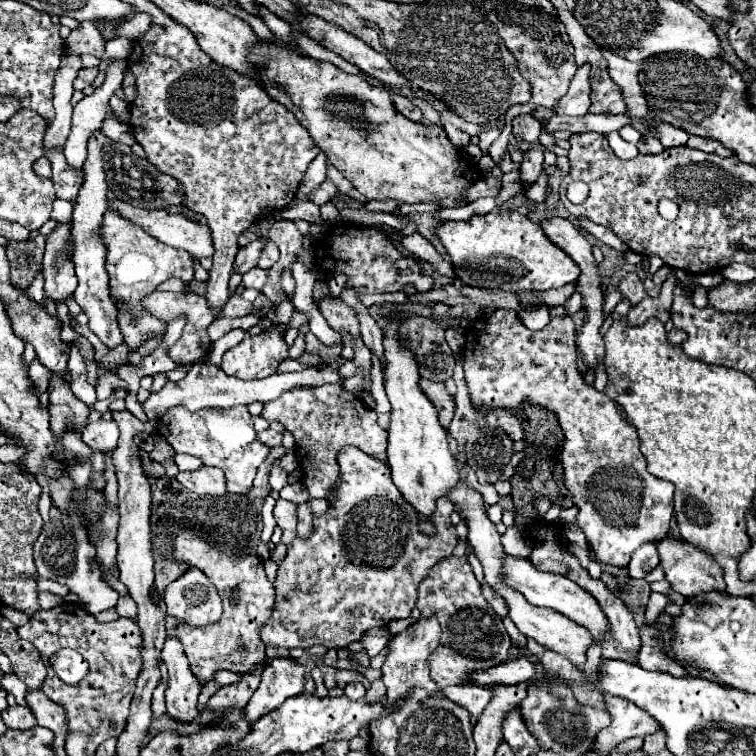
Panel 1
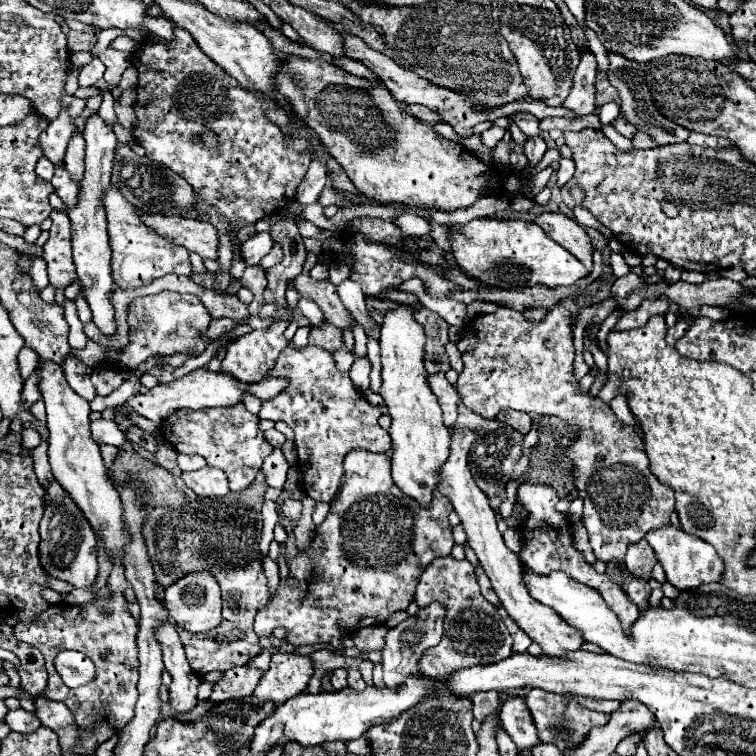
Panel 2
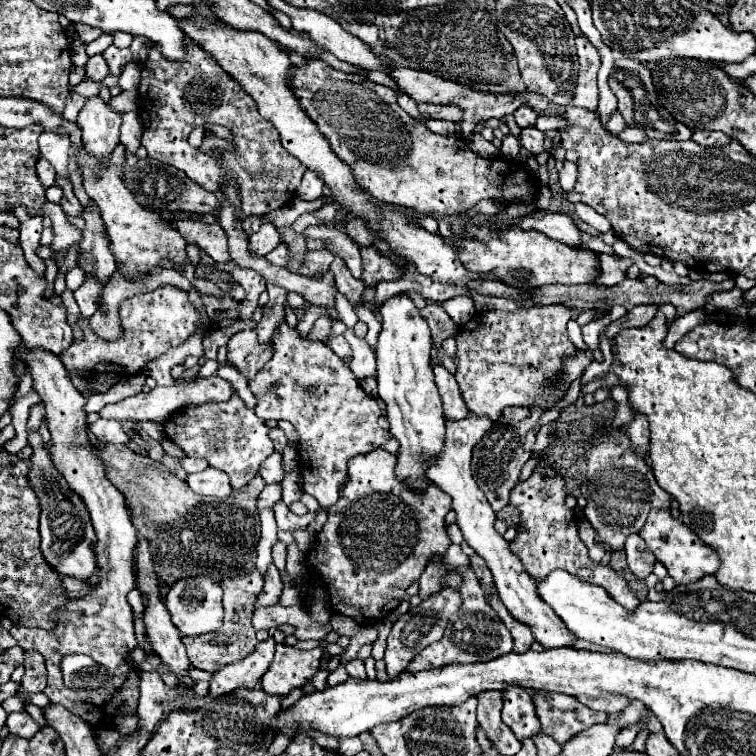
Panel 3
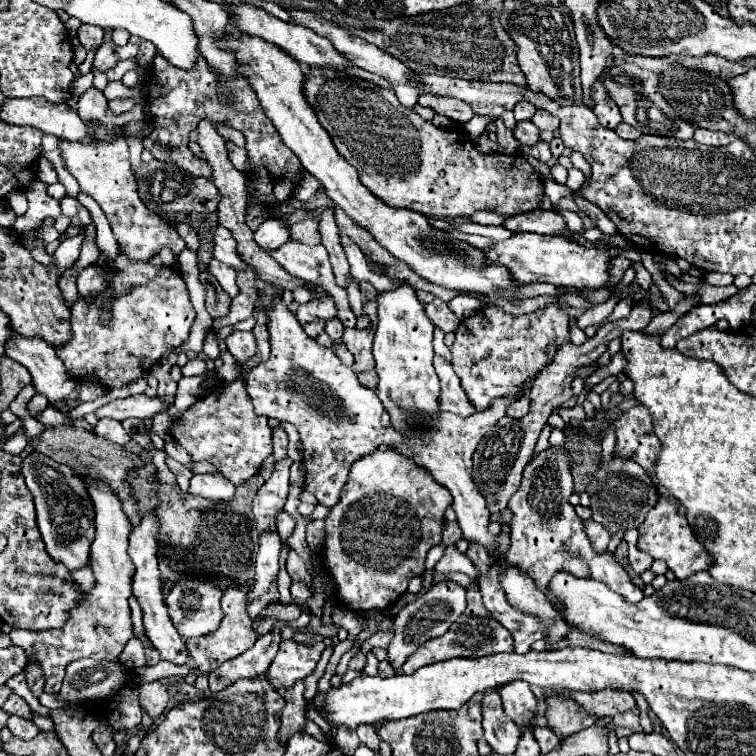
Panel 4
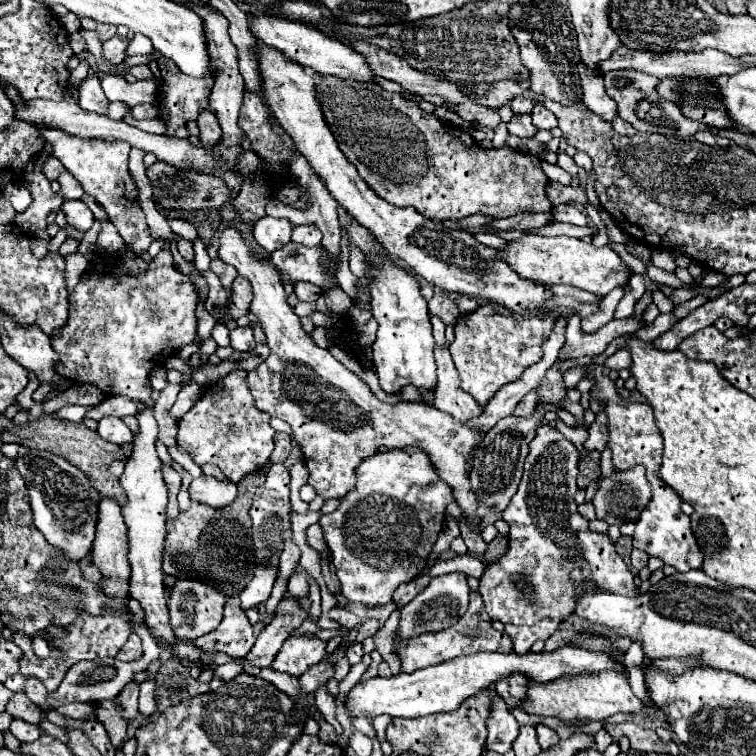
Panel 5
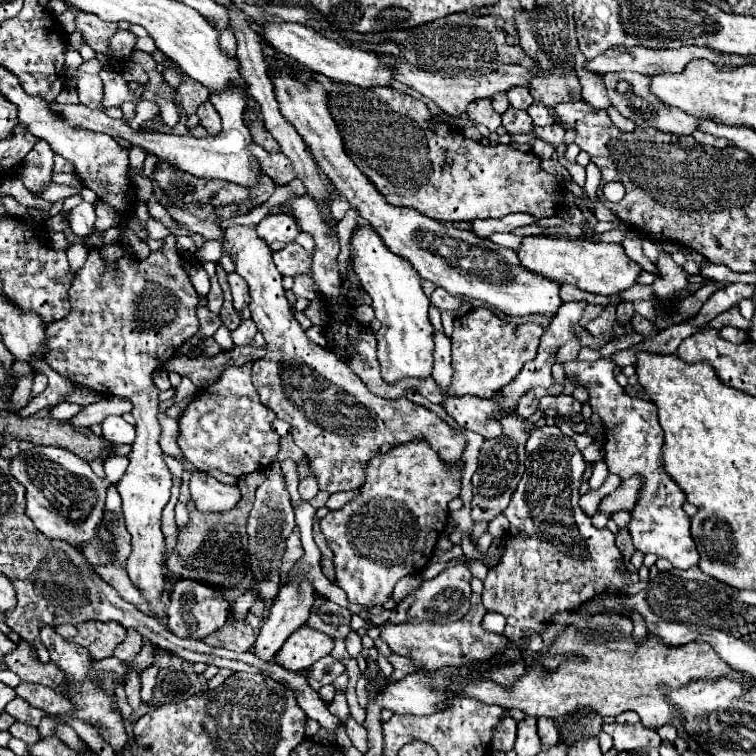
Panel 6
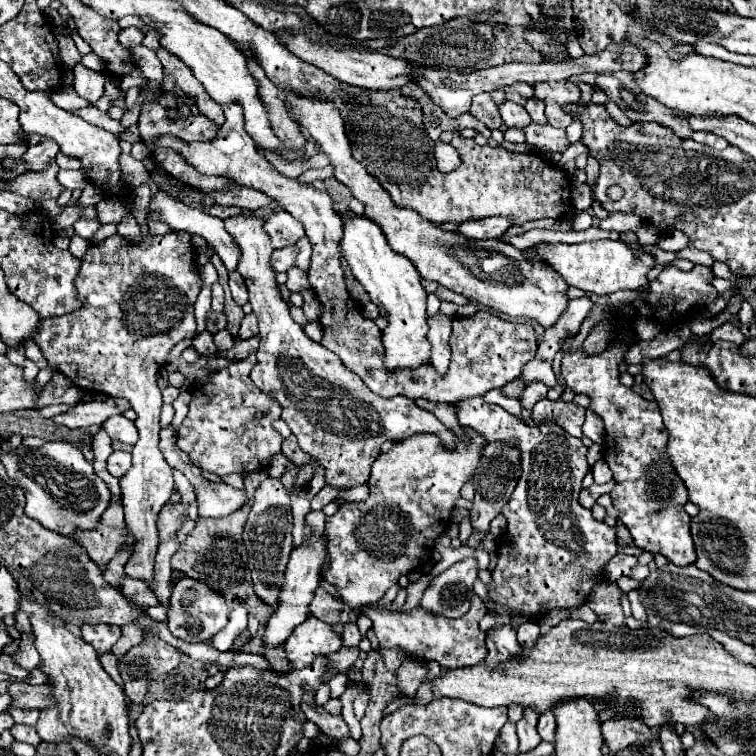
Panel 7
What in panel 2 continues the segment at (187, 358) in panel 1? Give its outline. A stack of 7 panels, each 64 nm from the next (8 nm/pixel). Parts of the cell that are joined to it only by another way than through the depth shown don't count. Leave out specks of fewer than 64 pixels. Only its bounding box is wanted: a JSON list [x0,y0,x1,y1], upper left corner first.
[120,292,212,370]

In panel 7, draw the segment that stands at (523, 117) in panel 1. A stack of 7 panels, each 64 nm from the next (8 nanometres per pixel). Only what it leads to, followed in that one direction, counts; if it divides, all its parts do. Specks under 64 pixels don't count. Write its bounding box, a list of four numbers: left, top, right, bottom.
[504,82,534,106]

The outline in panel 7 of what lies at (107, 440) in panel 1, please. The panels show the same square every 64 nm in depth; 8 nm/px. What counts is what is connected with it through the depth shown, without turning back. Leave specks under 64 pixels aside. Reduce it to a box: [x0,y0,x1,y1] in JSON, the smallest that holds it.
[102,416,138,444]

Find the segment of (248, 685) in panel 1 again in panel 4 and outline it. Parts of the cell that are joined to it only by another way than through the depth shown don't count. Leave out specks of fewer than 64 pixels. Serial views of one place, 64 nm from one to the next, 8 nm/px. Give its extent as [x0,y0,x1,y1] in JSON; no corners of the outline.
[208,630,280,694]

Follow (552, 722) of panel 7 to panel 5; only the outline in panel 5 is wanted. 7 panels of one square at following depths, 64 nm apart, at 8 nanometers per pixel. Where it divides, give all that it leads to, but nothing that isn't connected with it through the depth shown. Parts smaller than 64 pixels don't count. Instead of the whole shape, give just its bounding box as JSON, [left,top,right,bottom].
[536,724,560,750]

